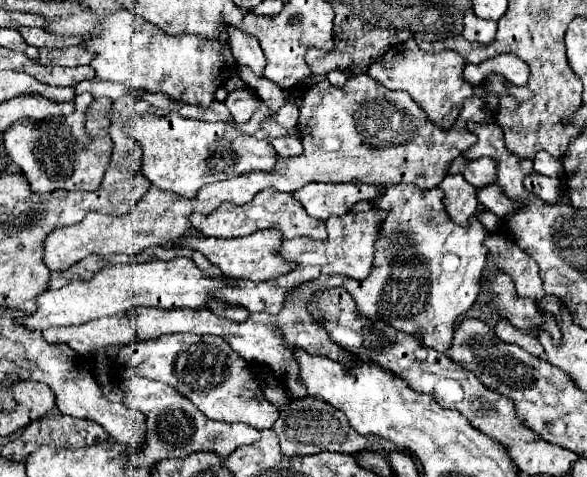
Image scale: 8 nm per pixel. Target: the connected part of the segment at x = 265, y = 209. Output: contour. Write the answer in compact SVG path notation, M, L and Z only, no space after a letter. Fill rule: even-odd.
M273 188L261 190L261 194L257 194L249 204L243 204L243 206L223 202L209 216L191 214L191 224L203 236L215 236L215 238L241 238L241 236L249 236L257 230L267 230L267 228L279 230L283 240L291 240L297 236L307 236L313 240L325 240L327 238L325 222L321 222L317 218L309 218L309 214L305 214L305 208L301 206L301 202L297 202L291 192L279 192Z

